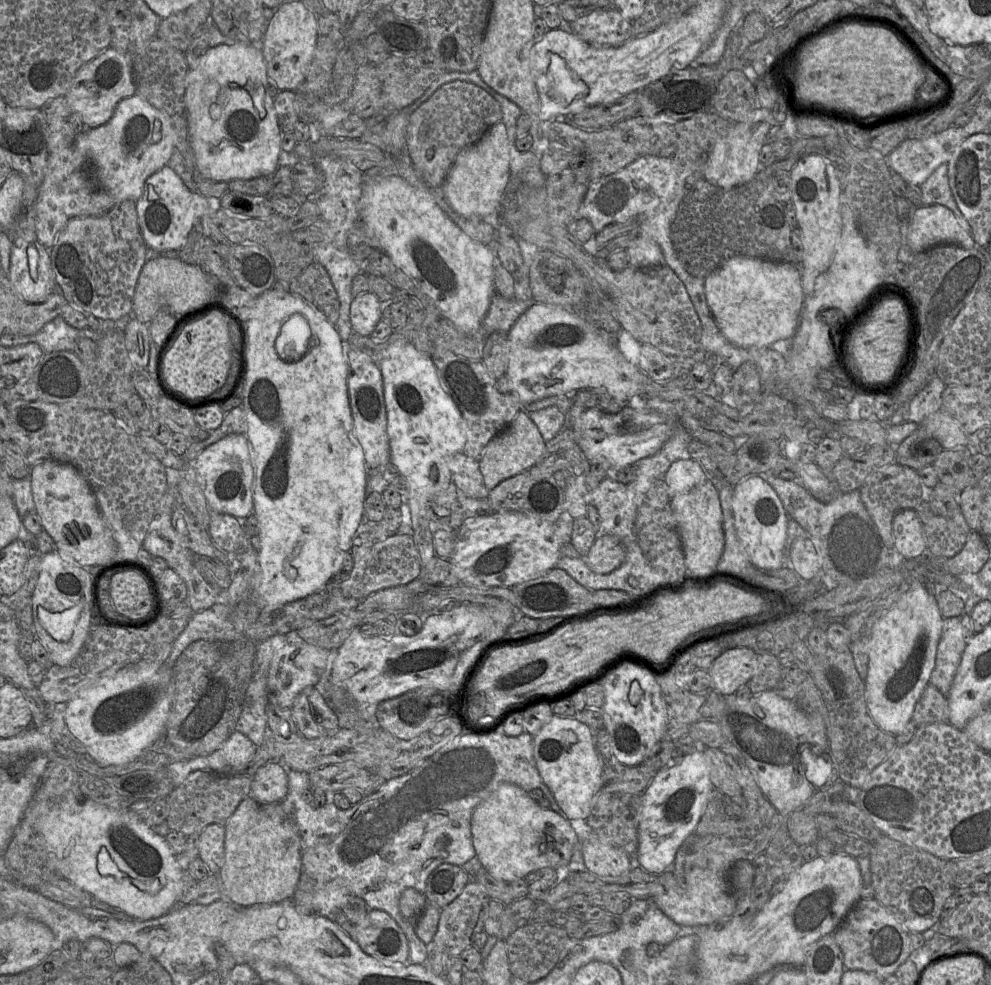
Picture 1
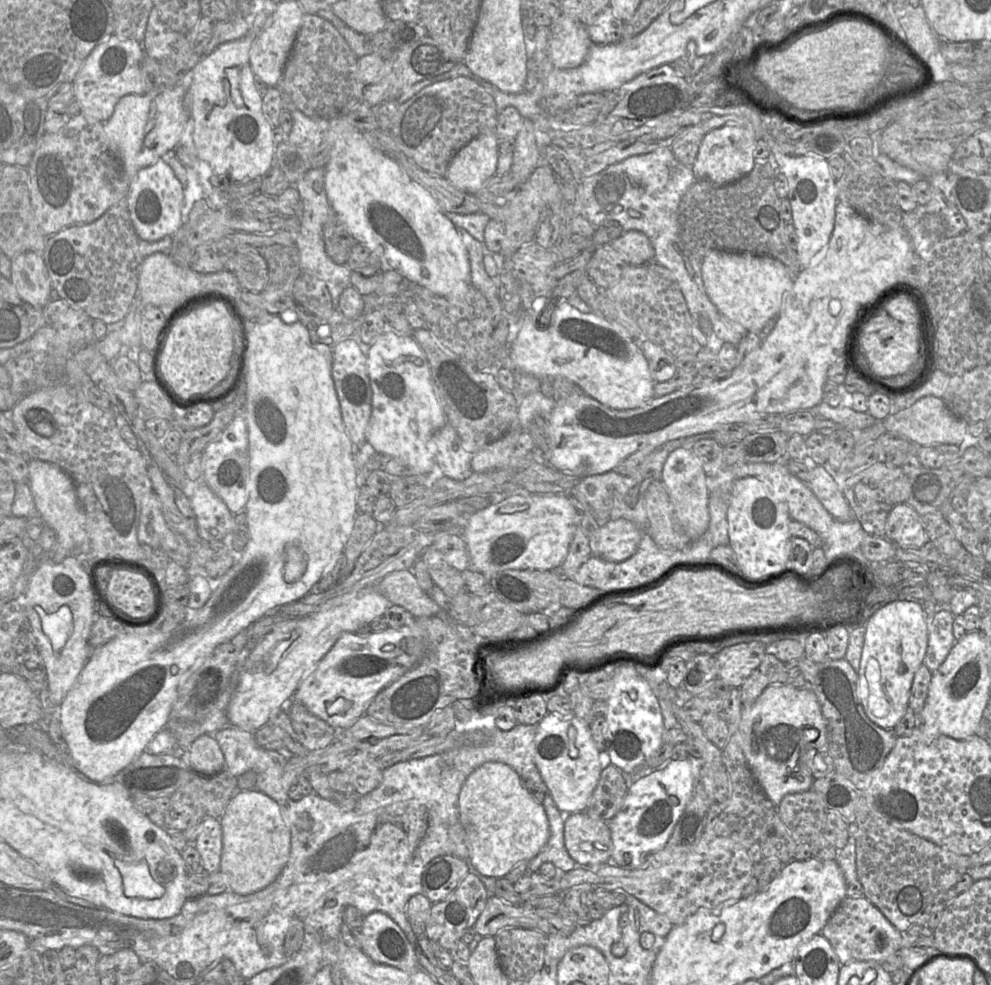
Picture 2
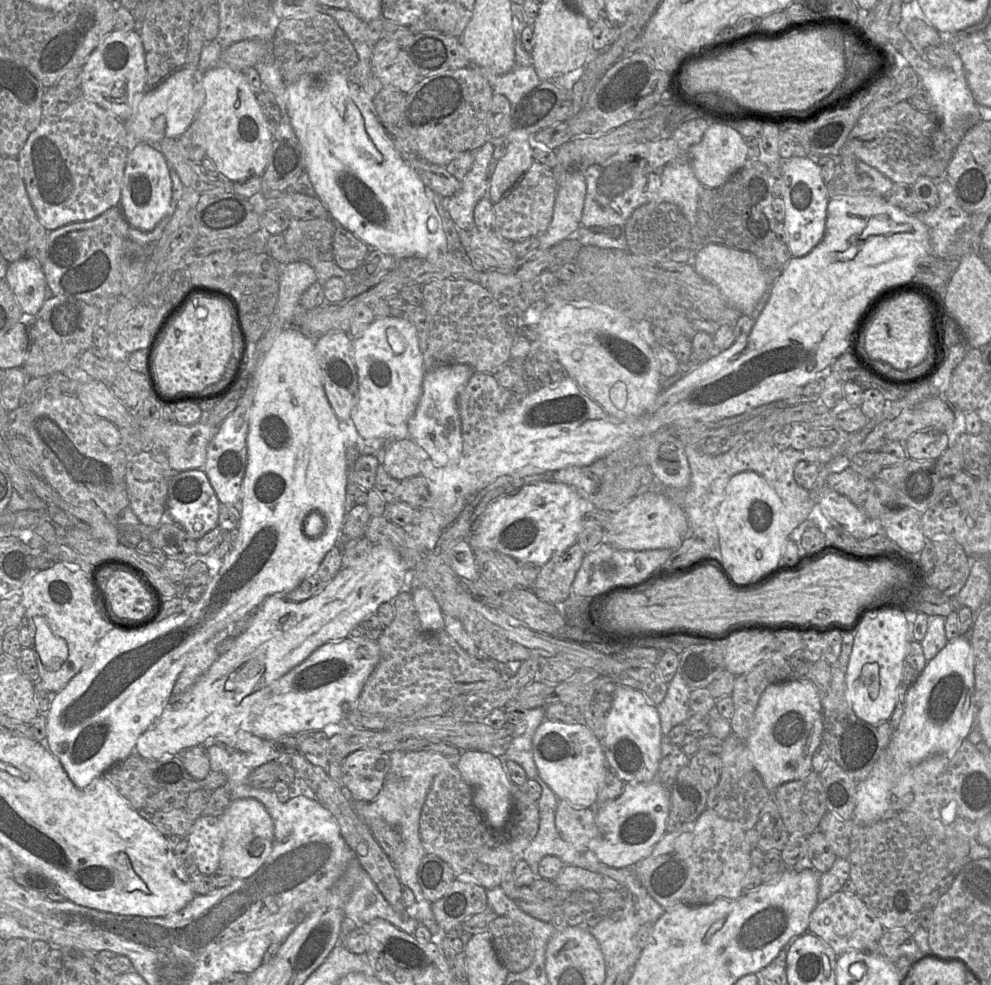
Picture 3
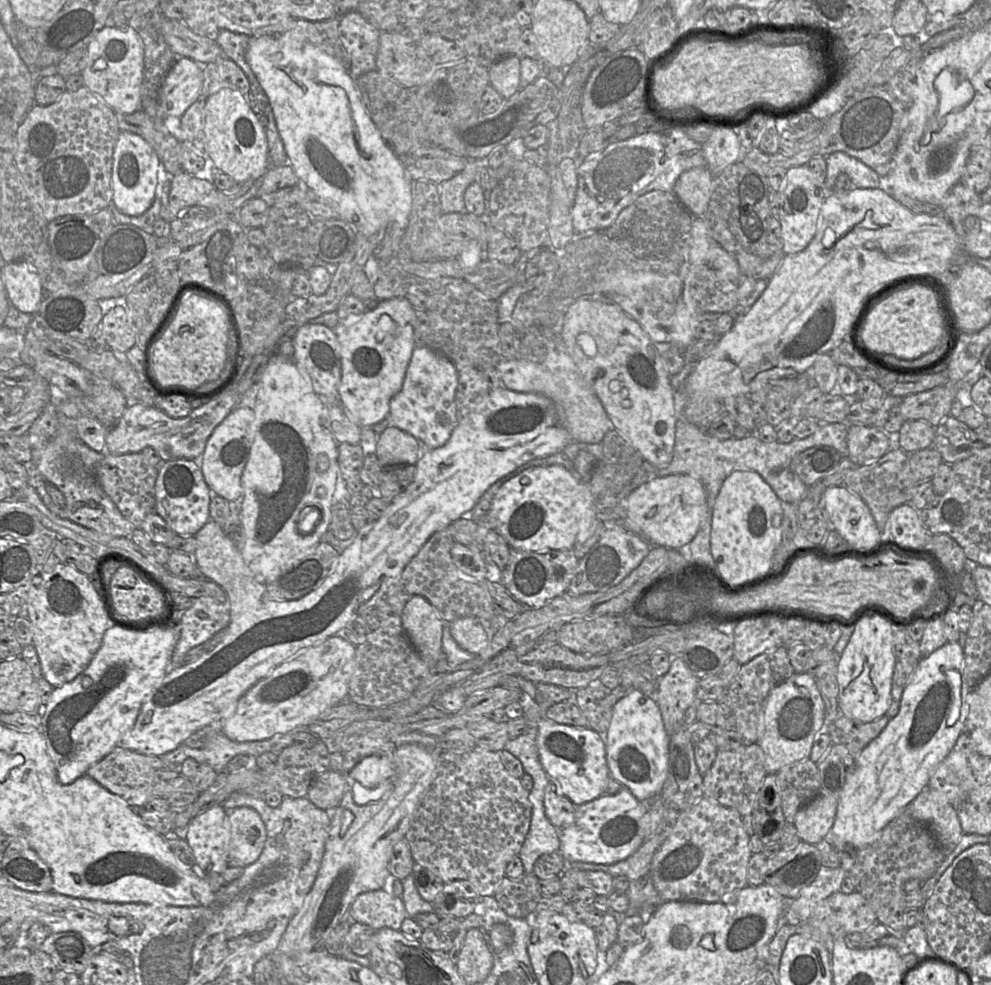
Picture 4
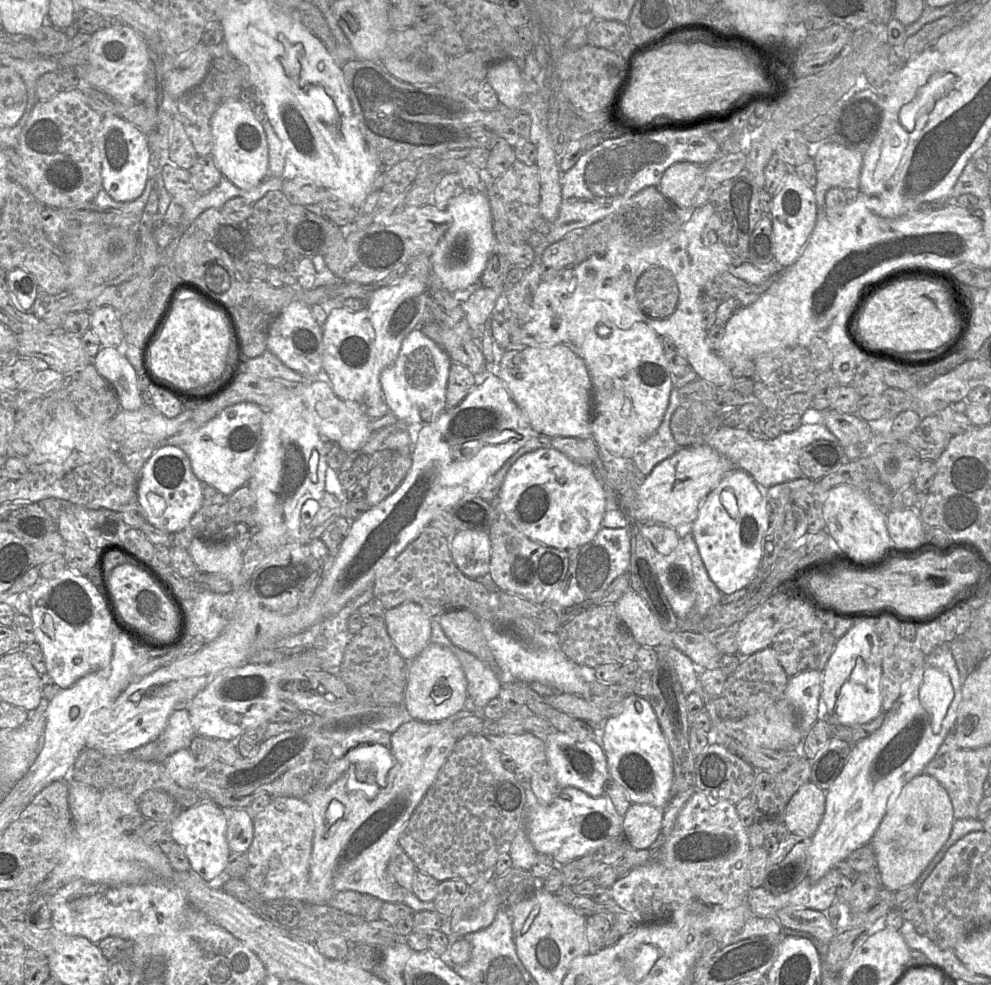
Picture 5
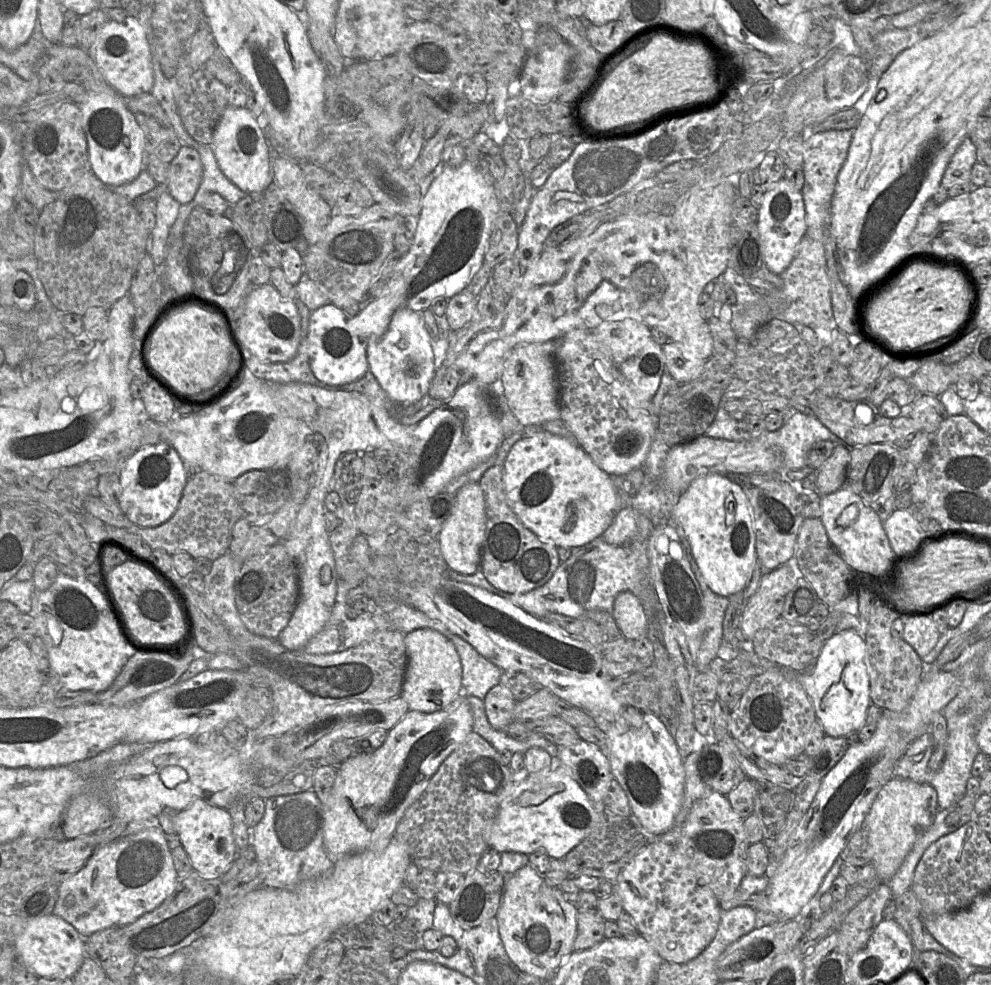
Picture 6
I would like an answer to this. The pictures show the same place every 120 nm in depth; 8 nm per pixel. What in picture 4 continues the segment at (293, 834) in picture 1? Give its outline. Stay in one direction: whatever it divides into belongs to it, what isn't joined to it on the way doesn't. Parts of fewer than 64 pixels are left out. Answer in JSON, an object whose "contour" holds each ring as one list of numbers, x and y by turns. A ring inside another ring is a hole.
{"contour":[[236,807,227,811,230,822,229,859,239,866,255,862,264,847,266,829,260,815,250,807]]}

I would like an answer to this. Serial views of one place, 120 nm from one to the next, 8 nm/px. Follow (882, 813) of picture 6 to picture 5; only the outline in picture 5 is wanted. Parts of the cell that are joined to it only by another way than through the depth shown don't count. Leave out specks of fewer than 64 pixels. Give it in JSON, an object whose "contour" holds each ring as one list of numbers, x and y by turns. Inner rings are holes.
{"contour":[[921,773,906,783,870,842,882,888,897,891,914,884,948,840,954,821,950,797,938,780]]}

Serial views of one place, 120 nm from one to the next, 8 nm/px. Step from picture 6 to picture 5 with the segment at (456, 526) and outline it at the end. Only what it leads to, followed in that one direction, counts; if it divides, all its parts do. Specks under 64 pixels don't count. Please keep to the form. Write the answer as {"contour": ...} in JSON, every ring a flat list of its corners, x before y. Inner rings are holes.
{"contour":[[460,530,448,538,451,556,465,576,480,579,489,573,491,543,488,532]]}

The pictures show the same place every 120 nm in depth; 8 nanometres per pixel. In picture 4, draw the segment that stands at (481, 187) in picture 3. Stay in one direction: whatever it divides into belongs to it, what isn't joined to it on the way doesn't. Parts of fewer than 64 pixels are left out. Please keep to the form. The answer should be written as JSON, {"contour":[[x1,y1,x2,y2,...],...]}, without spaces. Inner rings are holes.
{"contour":[[469,160,466,167,454,177,438,184,441,206,444,213,466,211,464,193,467,187,477,182,477,171,485,160]]}

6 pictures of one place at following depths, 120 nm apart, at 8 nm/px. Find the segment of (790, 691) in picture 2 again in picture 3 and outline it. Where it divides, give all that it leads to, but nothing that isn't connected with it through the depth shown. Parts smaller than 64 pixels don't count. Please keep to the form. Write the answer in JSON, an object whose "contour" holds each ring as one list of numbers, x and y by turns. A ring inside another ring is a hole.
{"contour":[[787,680,768,686,760,696,746,740,751,761,769,792,780,785,806,777,812,771,812,756,822,744,822,696,810,680]]}

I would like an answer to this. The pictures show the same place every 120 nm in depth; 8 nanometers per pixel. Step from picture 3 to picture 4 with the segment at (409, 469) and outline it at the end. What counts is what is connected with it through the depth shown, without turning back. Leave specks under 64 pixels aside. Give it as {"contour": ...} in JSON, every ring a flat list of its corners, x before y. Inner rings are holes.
{"contour":[[387,427,377,443,376,455,381,466,416,465,423,444,397,427]]}

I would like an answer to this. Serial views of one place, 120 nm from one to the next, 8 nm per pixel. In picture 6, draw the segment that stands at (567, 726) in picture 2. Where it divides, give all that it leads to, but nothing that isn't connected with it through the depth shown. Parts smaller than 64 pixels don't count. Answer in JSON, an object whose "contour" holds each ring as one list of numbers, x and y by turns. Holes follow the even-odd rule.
{"contour":[[580,739,573,745,559,747,558,762,594,804,603,804,613,775,609,759,599,747]]}

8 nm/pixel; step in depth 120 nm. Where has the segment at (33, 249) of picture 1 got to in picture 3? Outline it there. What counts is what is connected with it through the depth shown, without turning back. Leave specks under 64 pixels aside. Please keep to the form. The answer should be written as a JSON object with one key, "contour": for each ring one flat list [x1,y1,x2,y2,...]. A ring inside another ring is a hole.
{"contour":[[22,258,7,266,4,279,13,292,24,315,36,315,45,301,46,278,32,258]]}

